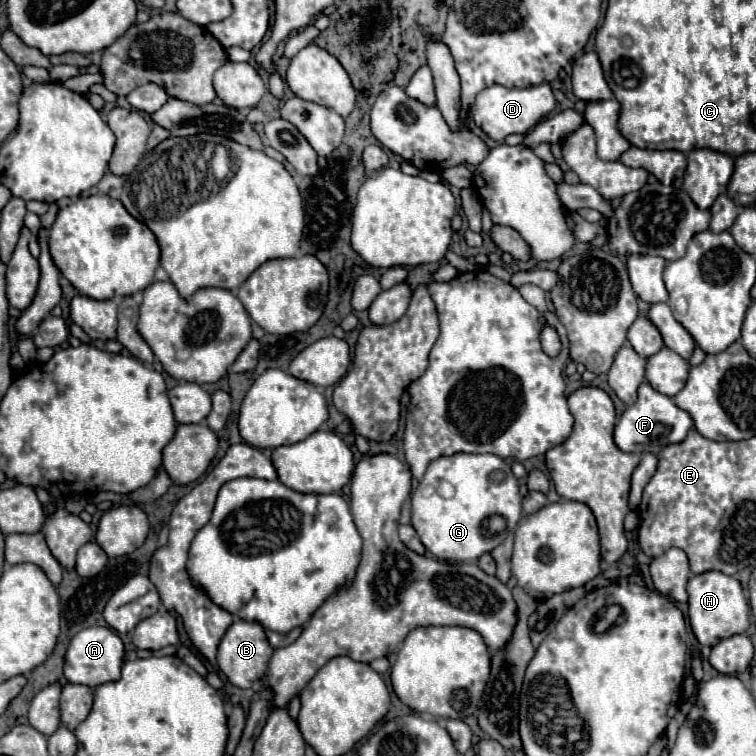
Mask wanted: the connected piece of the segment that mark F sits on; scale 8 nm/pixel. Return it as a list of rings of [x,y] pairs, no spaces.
[[[643,382],[639,386],[637,402],[623,412],[623,416],[619,418],[619,422],[615,426],[615,444],[623,452],[653,452],[653,454],[657,454],[665,446],[685,440],[691,426],[693,426],[691,416],[685,410],[677,408],[673,398],[653,390],[649,382]]]

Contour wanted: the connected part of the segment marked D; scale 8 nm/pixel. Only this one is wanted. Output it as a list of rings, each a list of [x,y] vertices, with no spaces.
[[[539,84],[531,88],[505,88],[491,86],[477,94],[475,104],[471,106],[473,122],[495,142],[503,142],[509,134],[527,134],[543,116],[555,108],[555,98],[549,84]]]

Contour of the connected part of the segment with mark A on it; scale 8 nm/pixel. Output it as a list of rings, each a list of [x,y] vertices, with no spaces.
[[[105,626],[85,628],[85,630],[81,630],[79,634],[75,634],[75,636],[71,638],[71,644],[69,644],[67,654],[65,654],[63,672],[65,672],[65,678],[67,678],[69,682],[95,688],[95,686],[99,686],[99,684],[119,680],[123,656],[125,656],[123,642],[121,642],[121,638],[117,636],[115,630],[105,628]]]

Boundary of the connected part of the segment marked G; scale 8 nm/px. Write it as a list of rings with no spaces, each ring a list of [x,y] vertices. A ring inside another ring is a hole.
[[[453,454],[429,464],[419,490],[411,496],[411,524],[423,546],[439,560],[475,562],[481,554],[491,552],[513,532],[521,520],[519,484],[509,464],[495,454]],[[439,484],[451,484],[451,496],[437,492]],[[433,486],[433,492],[423,488]]]

